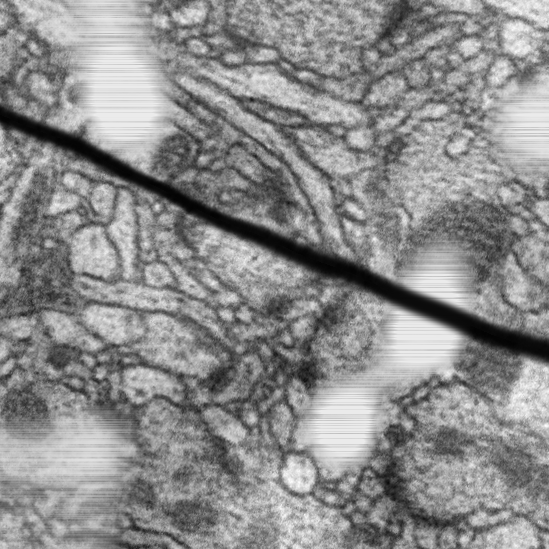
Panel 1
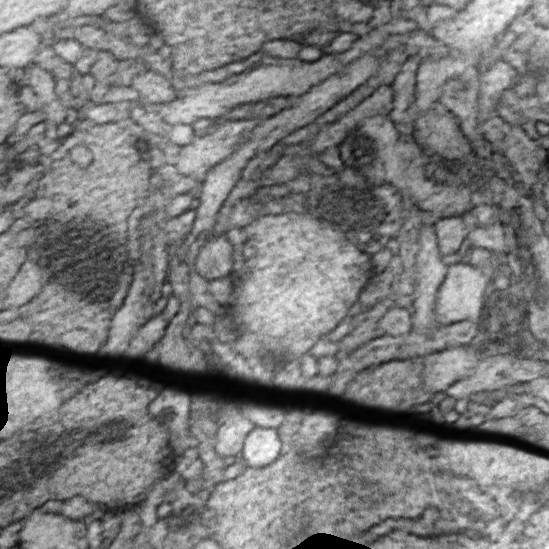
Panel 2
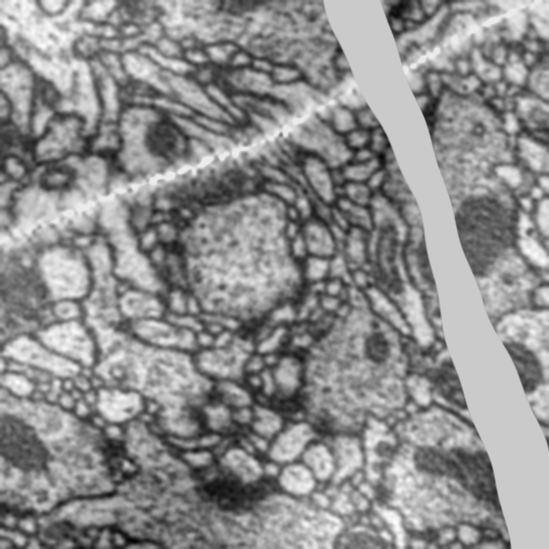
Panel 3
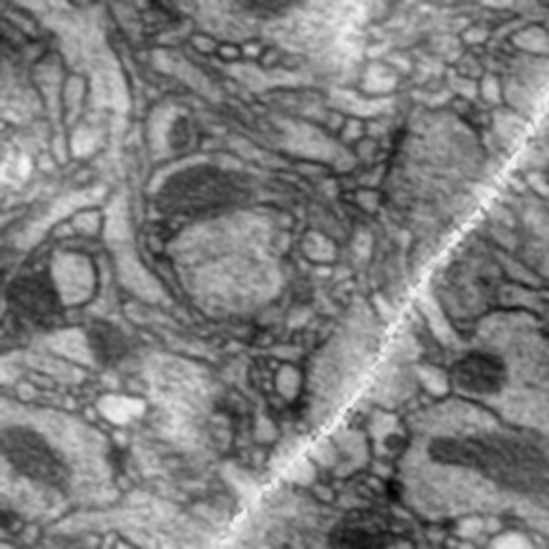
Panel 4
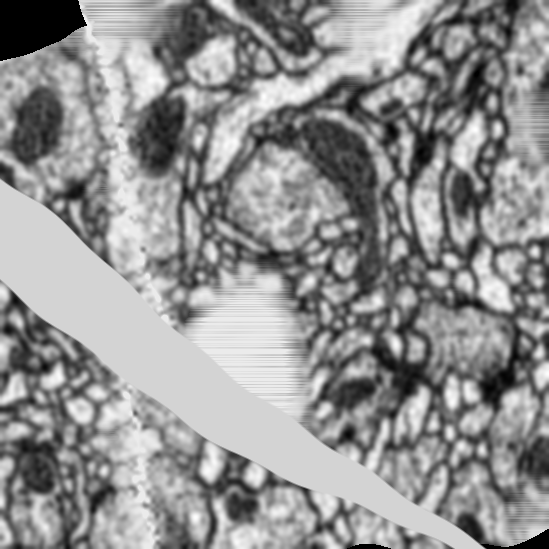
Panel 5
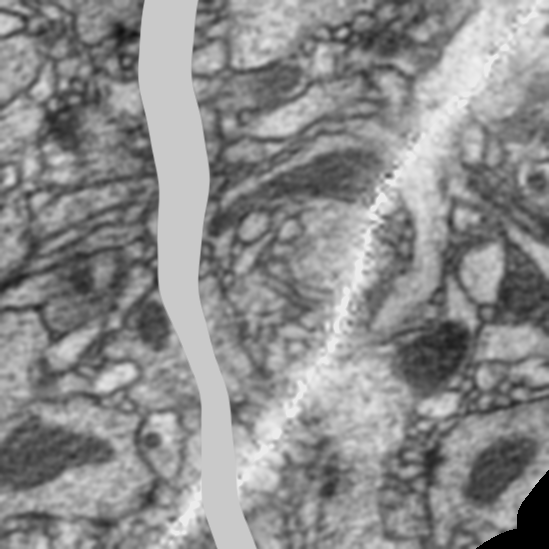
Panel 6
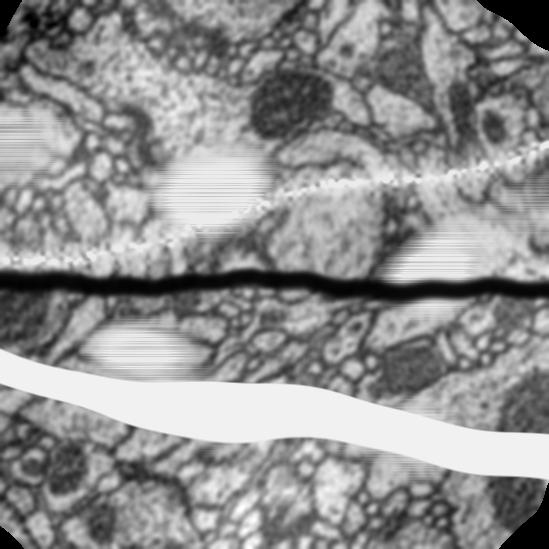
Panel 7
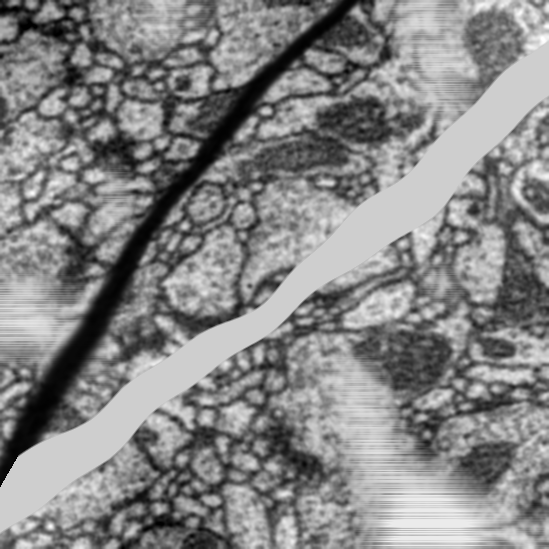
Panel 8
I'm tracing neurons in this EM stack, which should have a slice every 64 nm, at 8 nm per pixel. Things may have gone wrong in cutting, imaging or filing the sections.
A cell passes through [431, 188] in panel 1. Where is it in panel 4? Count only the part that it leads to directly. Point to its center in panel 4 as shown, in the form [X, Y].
[437, 149]

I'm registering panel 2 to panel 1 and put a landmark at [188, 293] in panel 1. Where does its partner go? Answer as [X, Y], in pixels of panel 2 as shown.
[366, 341]

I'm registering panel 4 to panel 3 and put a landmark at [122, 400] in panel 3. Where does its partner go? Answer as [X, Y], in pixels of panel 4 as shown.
[129, 406]

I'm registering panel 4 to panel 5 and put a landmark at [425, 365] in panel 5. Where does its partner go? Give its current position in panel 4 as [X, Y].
[441, 209]

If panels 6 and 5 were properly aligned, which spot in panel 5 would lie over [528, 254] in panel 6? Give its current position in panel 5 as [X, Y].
[216, 9]

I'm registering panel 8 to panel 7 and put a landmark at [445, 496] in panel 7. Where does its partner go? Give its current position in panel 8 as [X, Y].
[212, 26]

